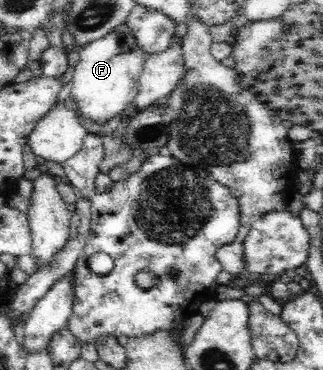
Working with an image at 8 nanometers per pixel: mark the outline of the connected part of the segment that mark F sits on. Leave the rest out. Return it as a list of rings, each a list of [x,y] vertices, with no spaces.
[[[126,23],[114,27],[106,36],[89,42],[79,52],[80,60],[73,73],[70,97],[74,99],[80,115],[90,122],[109,124],[112,118],[132,118],[137,114],[133,98],[138,94],[141,75],[147,53],[136,42]]]

